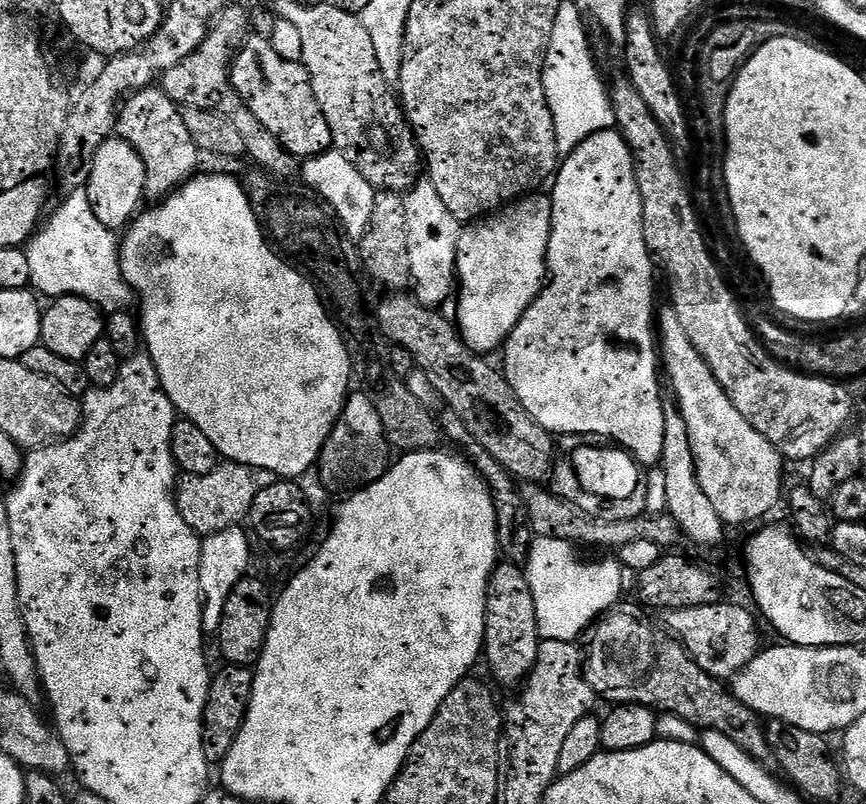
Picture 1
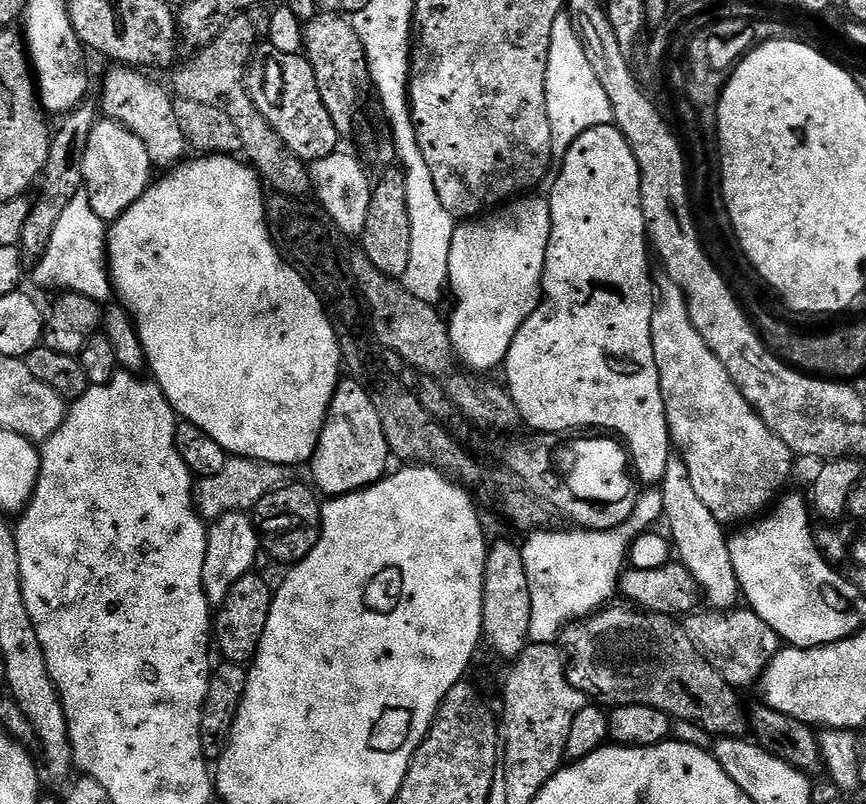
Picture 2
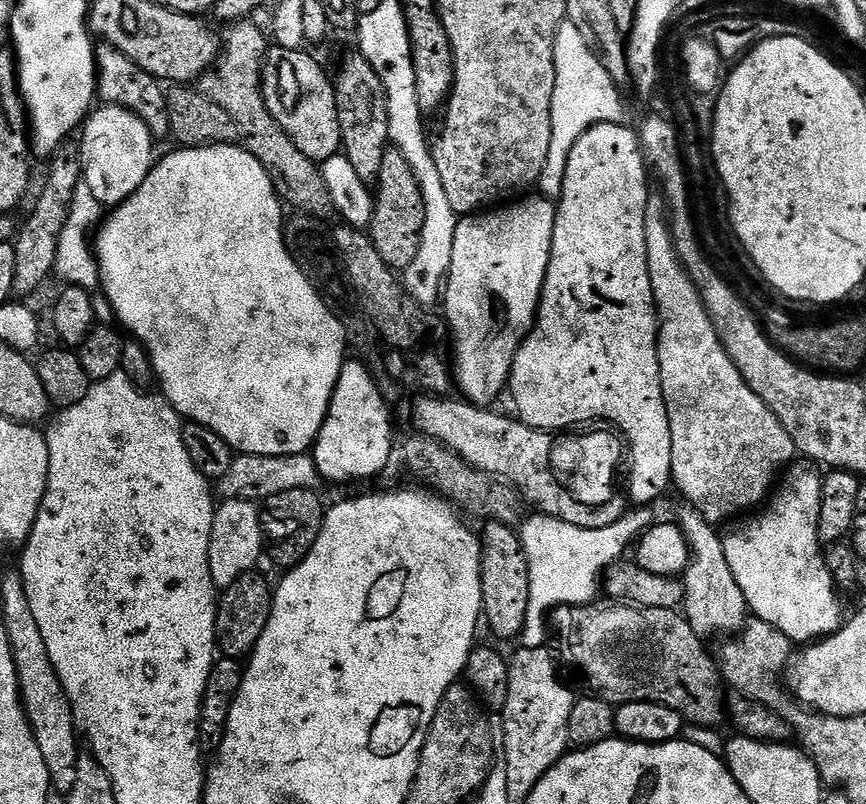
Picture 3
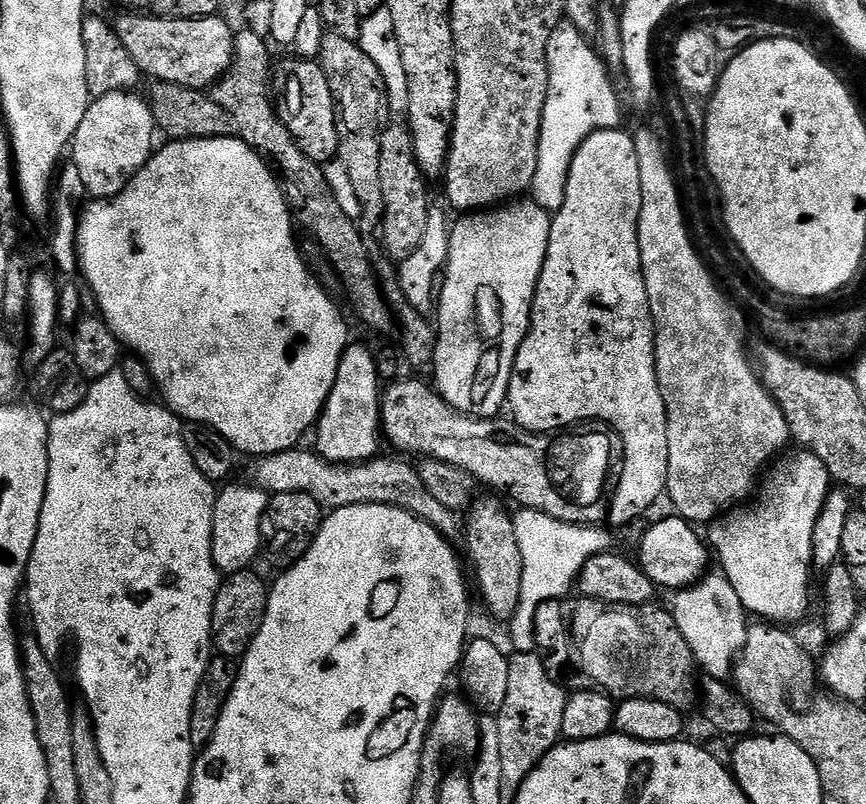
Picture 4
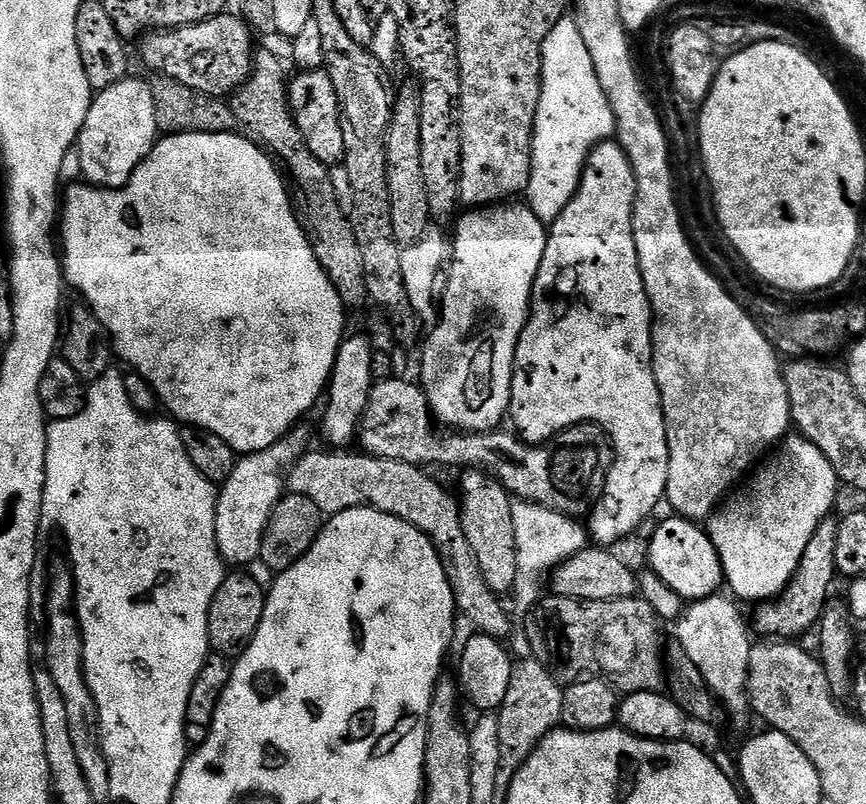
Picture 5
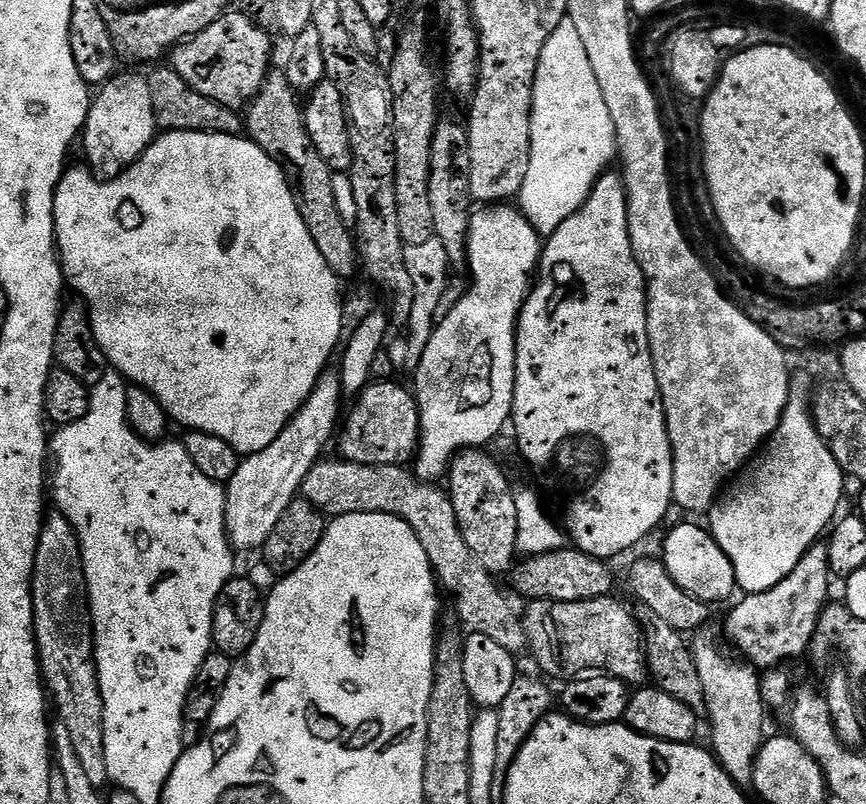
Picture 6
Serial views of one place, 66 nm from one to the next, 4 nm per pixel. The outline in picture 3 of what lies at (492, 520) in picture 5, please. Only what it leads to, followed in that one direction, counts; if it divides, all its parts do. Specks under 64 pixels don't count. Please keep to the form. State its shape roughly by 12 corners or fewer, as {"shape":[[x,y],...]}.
{"shape":[[519,535],[481,539],[483,619],[500,640],[525,631],[528,570]]}

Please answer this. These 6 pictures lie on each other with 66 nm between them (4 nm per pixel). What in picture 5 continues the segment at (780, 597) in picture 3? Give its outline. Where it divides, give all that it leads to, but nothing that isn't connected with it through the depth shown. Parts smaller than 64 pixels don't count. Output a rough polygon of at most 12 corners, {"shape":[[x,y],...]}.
{"shape":[[792,434],[706,521],[727,587],[768,602],[836,504]]}

